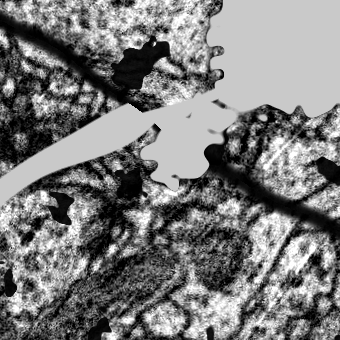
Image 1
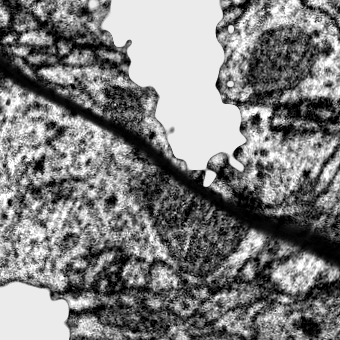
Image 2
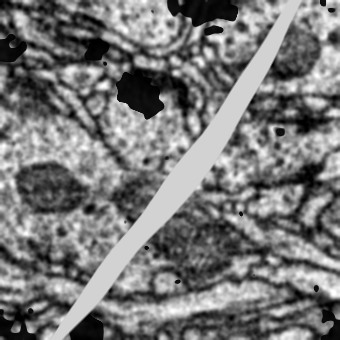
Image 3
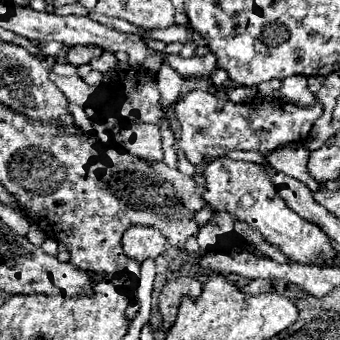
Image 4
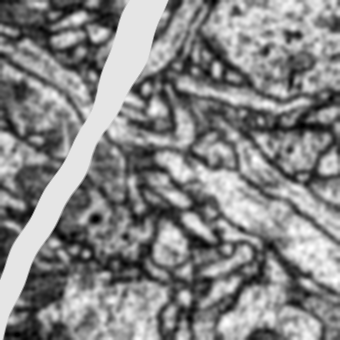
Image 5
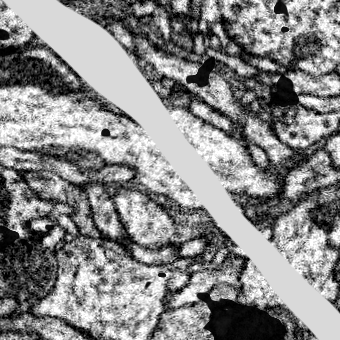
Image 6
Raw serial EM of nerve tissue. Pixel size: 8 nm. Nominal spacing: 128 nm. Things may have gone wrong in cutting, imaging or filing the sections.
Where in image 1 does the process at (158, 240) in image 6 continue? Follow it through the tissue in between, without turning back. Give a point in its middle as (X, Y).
(164, 320)

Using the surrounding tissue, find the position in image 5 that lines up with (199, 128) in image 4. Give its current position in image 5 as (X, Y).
(234, 156)

